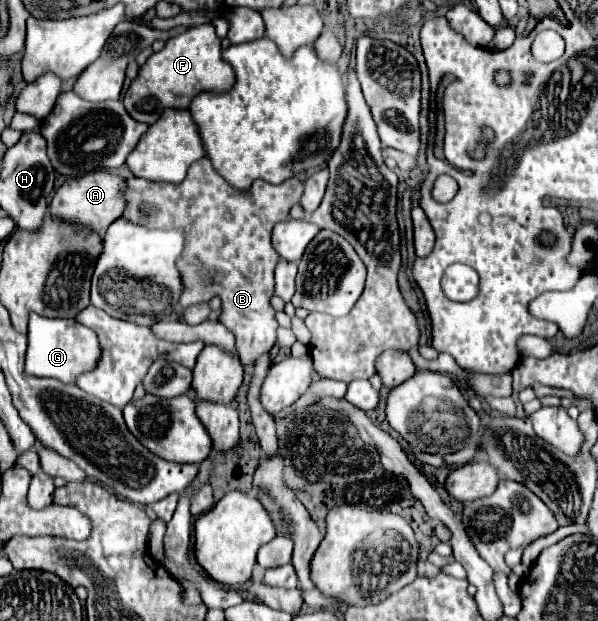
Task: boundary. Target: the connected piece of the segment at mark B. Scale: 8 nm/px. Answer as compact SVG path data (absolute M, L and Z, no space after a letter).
M208 158L196 160L188 168L188 176L180 184L152 182L152 180L144 180L136 176L130 176L124 180L122 196L126 200L126 208L124 208L122 218L132 224L144 224L146 228L156 228L156 230L180 228L184 232L184 238L186 238L184 252L176 262L180 278L182 278L182 286L184 286L180 294L180 304L182 308L186 308L192 304L208 302L214 296L218 296L222 300L222 314L218 320L236 336L236 346L238 346L240 360L244 366L254 364L254 360L260 354L268 352L276 342L278 322L274 316L276 310L270 306L270 298L274 296L274 268L278 264L278 254L270 244L270 234L278 222L288 220L290 208L298 204L302 190L304 190L304 182L292 176L278 186L256 180L250 192L238 192L230 188L218 176L218 172L214 172Z

